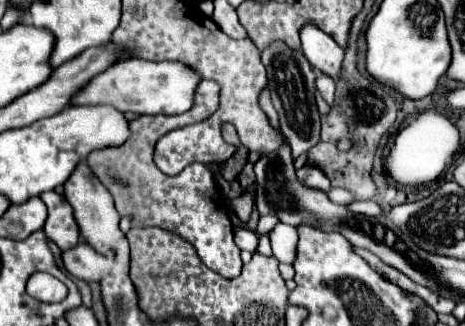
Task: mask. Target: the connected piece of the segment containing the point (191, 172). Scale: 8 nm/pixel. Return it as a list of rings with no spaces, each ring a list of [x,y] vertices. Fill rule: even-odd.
[[[200,81],[196,87],[194,105],[188,113],[180,115],[138,115],[130,121],[130,137],[120,147],[96,149],[88,155],[86,163],[100,183],[112,193],[118,213],[130,215],[136,227],[162,227],[178,233],[196,247],[198,257],[214,273],[224,279],[240,275],[242,259],[240,249],[232,241],[232,223],[228,217],[228,203],[218,191],[212,173],[202,163],[192,163],[176,177],[164,175],[154,163],[154,145],[168,131],[208,119],[218,109],[218,85],[214,81]]]

